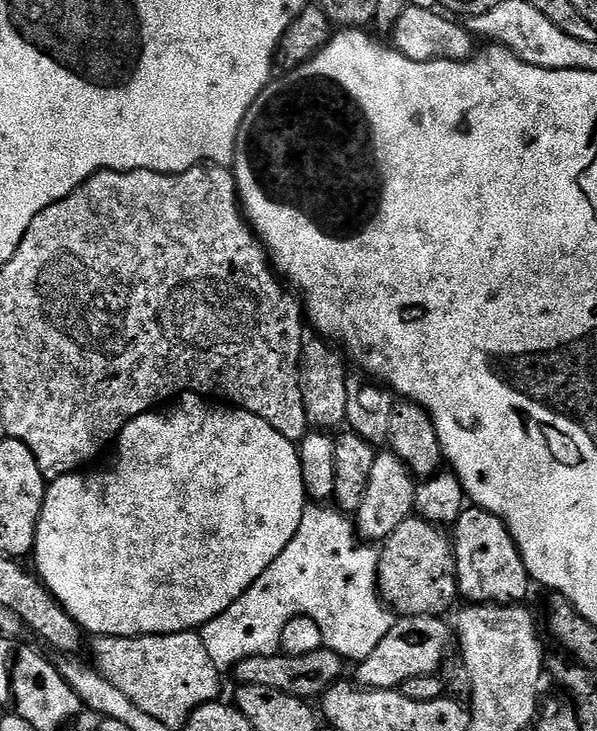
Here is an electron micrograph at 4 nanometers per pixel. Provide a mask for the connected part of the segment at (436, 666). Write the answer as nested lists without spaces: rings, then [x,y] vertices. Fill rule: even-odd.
[[[406,616],[393,623],[390,634],[374,646],[366,659],[359,661],[354,677],[359,687],[399,689],[410,678],[431,676],[441,671],[449,655],[448,647],[454,644],[454,632],[448,629],[447,619],[438,616]]]

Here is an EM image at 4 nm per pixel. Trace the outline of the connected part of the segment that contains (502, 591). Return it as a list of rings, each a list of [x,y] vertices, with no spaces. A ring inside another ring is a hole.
[[[465,507],[454,525],[456,550],[456,581],[460,596],[475,604],[519,605],[527,601],[530,577],[520,549],[516,547],[504,520],[490,514],[485,508]]]

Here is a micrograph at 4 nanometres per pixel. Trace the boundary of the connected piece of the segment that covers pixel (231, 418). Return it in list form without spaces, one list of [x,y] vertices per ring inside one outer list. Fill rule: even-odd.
[[[186,392],[175,402],[167,405],[168,412],[160,412],[164,410],[153,410],[151,412],[143,412],[138,418],[134,418],[120,431],[116,437],[114,444],[116,448],[116,461],[113,462],[112,468],[108,468],[105,472],[92,472],[89,476],[85,474],[73,474],[63,476],[57,480],[51,481],[47,485],[44,493],[44,505],[40,511],[40,521],[38,522],[38,530],[36,531],[36,546],[34,549],[34,557],[36,556],[35,571],[38,573],[45,586],[54,594],[54,598],[61,606],[64,607],[77,621],[85,633],[93,636],[152,636],[152,635],[172,635],[175,632],[191,632],[204,627],[206,622],[210,622],[214,618],[218,618],[230,606],[234,606],[234,602],[238,602],[238,598],[242,598],[242,594],[246,594],[246,590],[250,590],[250,586],[254,586],[254,582],[258,582],[258,578],[262,578],[262,574],[266,574],[266,570],[270,566],[270,562],[274,562],[274,558],[278,558],[278,554],[282,554],[282,550],[286,550],[286,546],[290,546],[290,538],[294,538],[294,534],[298,534],[298,526],[302,522],[302,514],[306,510],[306,497],[304,494],[304,483],[302,482],[302,466],[300,465],[300,454],[297,445],[291,440],[287,440],[278,430],[274,430],[274,426],[270,426],[270,422],[266,422],[258,414],[248,412],[245,408],[237,408],[229,406],[227,403],[211,404],[211,399],[205,398],[198,392]]]

